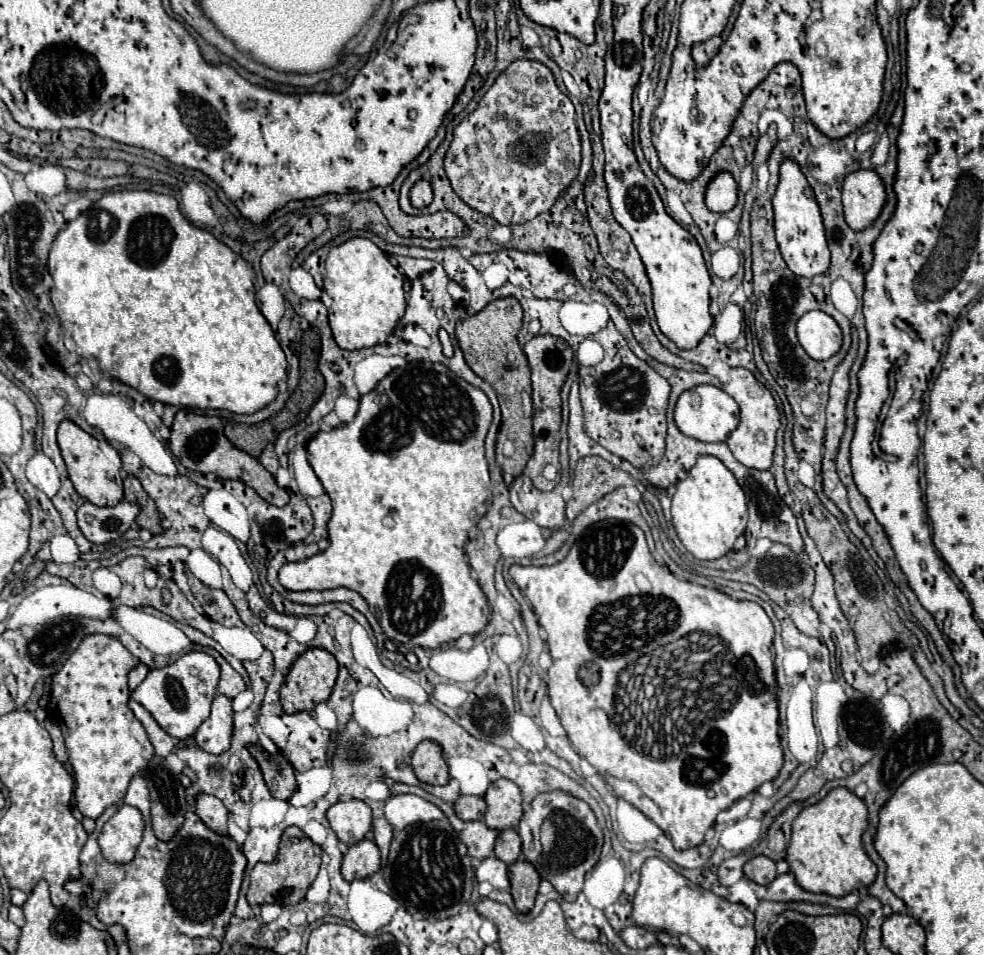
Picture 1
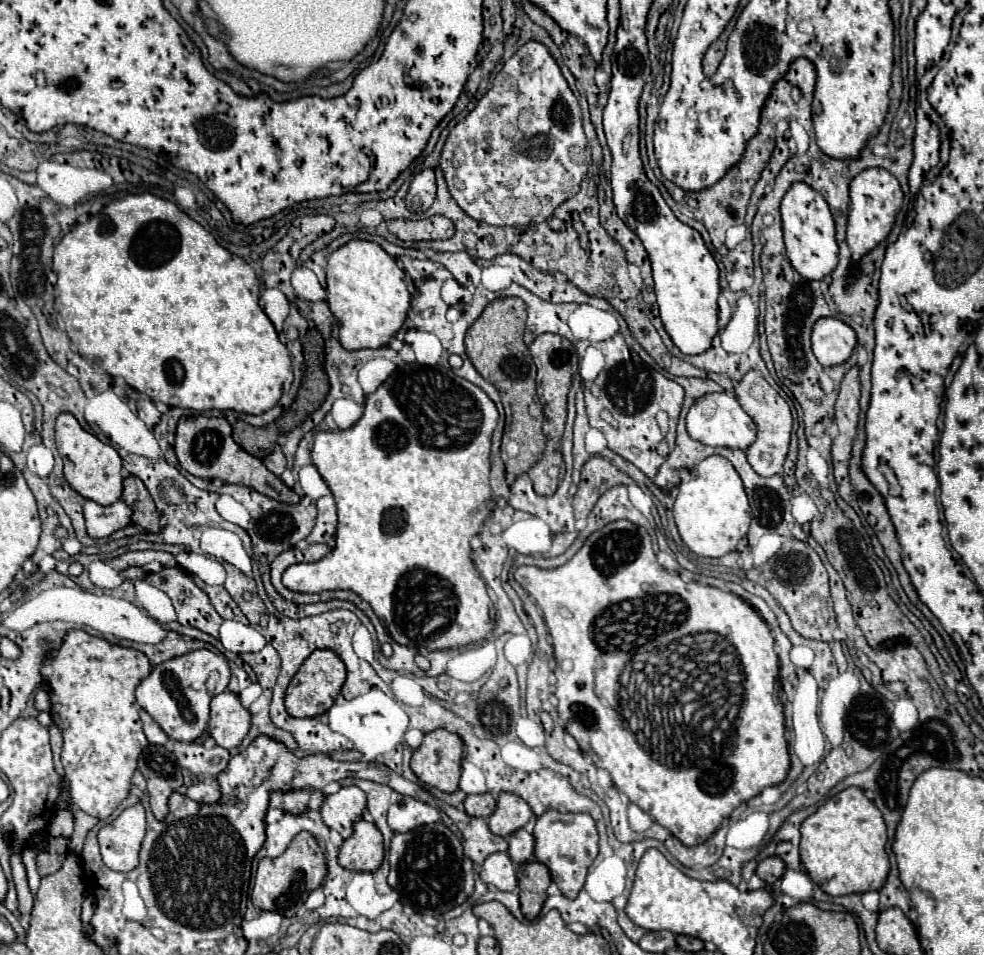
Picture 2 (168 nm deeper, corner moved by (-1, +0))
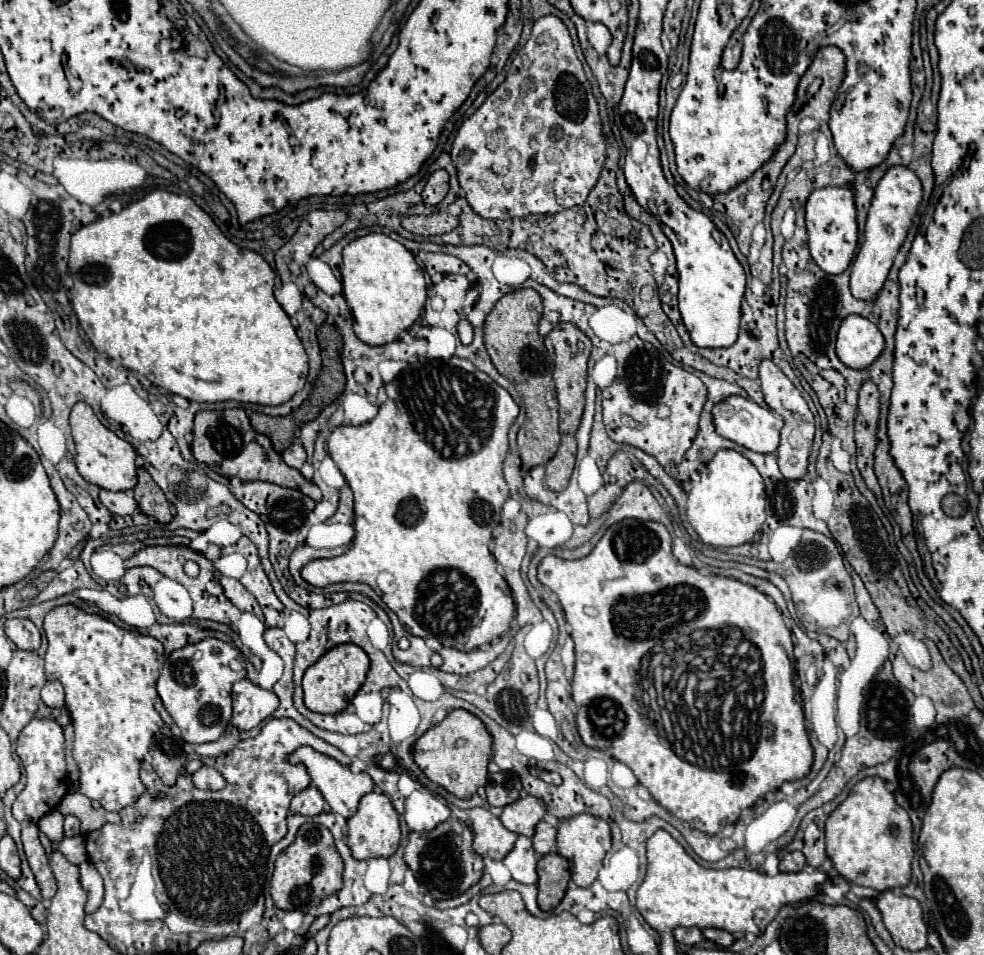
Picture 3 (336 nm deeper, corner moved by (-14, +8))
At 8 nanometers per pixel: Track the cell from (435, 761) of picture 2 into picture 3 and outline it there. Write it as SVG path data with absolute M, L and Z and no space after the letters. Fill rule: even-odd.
M451 710L439 724L431 726L413 744L413 758L421 772L457 798L471 798L489 780L487 764L493 754L493 738L485 724L467 710ZM459 742L463 742L459 746Z

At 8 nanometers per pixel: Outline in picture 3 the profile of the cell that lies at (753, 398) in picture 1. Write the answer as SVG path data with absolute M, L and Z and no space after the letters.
M763 360L759 364L759 380L761 380L767 406L775 410L777 414L781 414L785 420L785 426L781 430L781 444L777 448L777 460L779 460L781 474L787 480L803 480L807 476L807 462L809 462L809 452L811 452L813 436L815 436L815 418L807 402L803 400L801 392L795 388L795 384L771 360Z

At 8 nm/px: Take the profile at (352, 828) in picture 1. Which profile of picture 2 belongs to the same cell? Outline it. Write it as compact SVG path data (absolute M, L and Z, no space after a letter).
M348 786L340 788L338 794L326 796L320 814L328 828L340 832L344 838L350 838L354 832L354 824L362 820L364 810L366 810L366 794L358 786Z

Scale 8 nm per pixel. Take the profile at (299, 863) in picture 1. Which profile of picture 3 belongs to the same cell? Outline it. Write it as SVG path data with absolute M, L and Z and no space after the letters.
M303 824L297 832L295 842L283 850L275 860L275 872L271 878L271 898L281 910L301 910L303 914L311 912L327 896L339 892L343 874L343 860L335 850L331 832L319 824Z

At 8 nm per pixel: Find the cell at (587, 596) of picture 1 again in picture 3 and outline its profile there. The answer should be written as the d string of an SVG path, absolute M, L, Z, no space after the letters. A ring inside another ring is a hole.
M621 520L613 524L603 538L597 542L593 552L581 560L561 560L557 556L545 556L539 564L539 582L551 588L563 606L565 618L571 624L571 638L575 640L575 676L571 682L573 700L577 704L577 730L585 746L597 748L613 756L615 760L627 764L639 784L643 784L651 796L675 814L679 820L691 824L707 834L719 834L727 824L733 824L743 810L751 808L759 798L767 792L779 790L783 782L799 780L811 772L813 764L813 748L809 744L809 734L805 730L805 716L803 706L795 702L795 688L793 688L793 636L785 626L777 606L757 588L743 584L735 578L723 578L715 574L701 574L693 566L681 564L671 552L671 536L667 528L659 522L641 522L641 520ZM733 664L733 666L731 666ZM731 668L731 670L729 670ZM711 676L711 678L703 678ZM701 680L713 680L713 688L699 692ZM639 682L641 682L641 700L643 708L639 708Z

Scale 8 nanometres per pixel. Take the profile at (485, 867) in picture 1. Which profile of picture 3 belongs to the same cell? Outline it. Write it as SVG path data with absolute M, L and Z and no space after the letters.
M519 836L515 848L505 856L503 864L509 868L511 876L523 884L537 884L537 854L533 842L527 836Z

